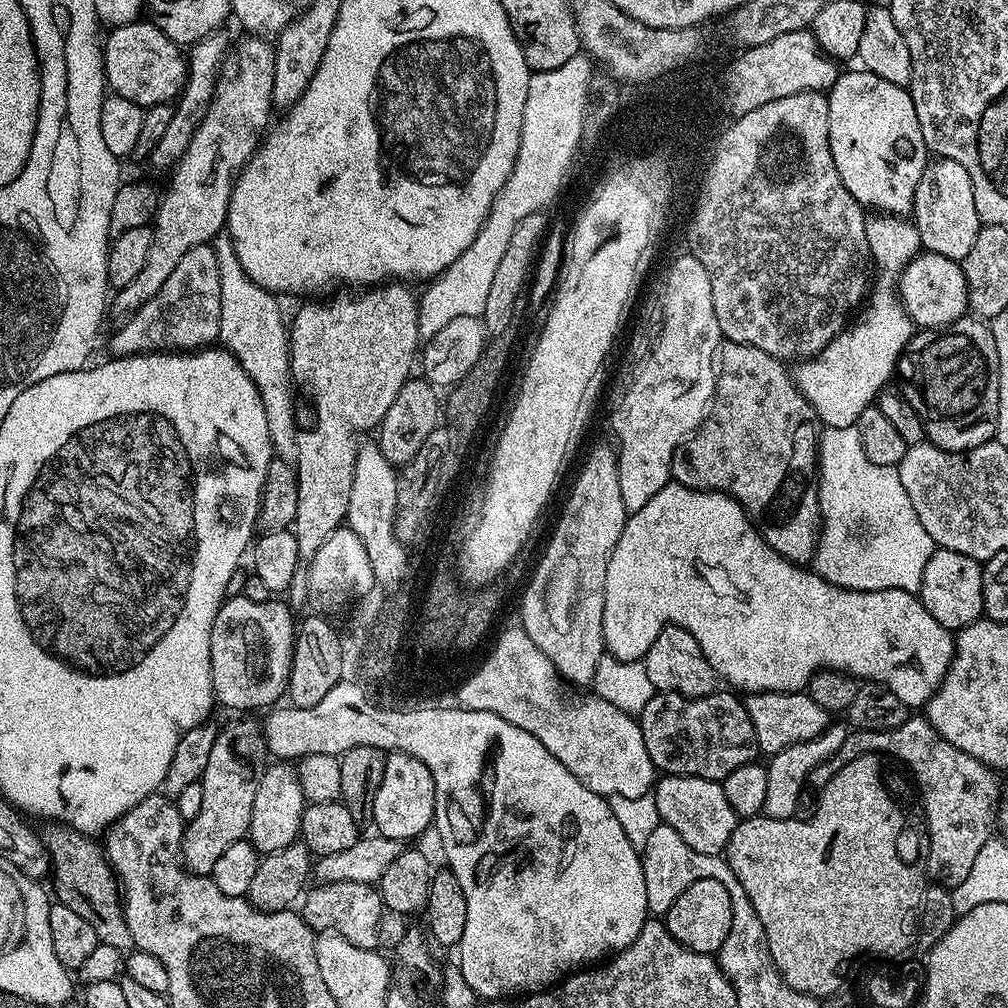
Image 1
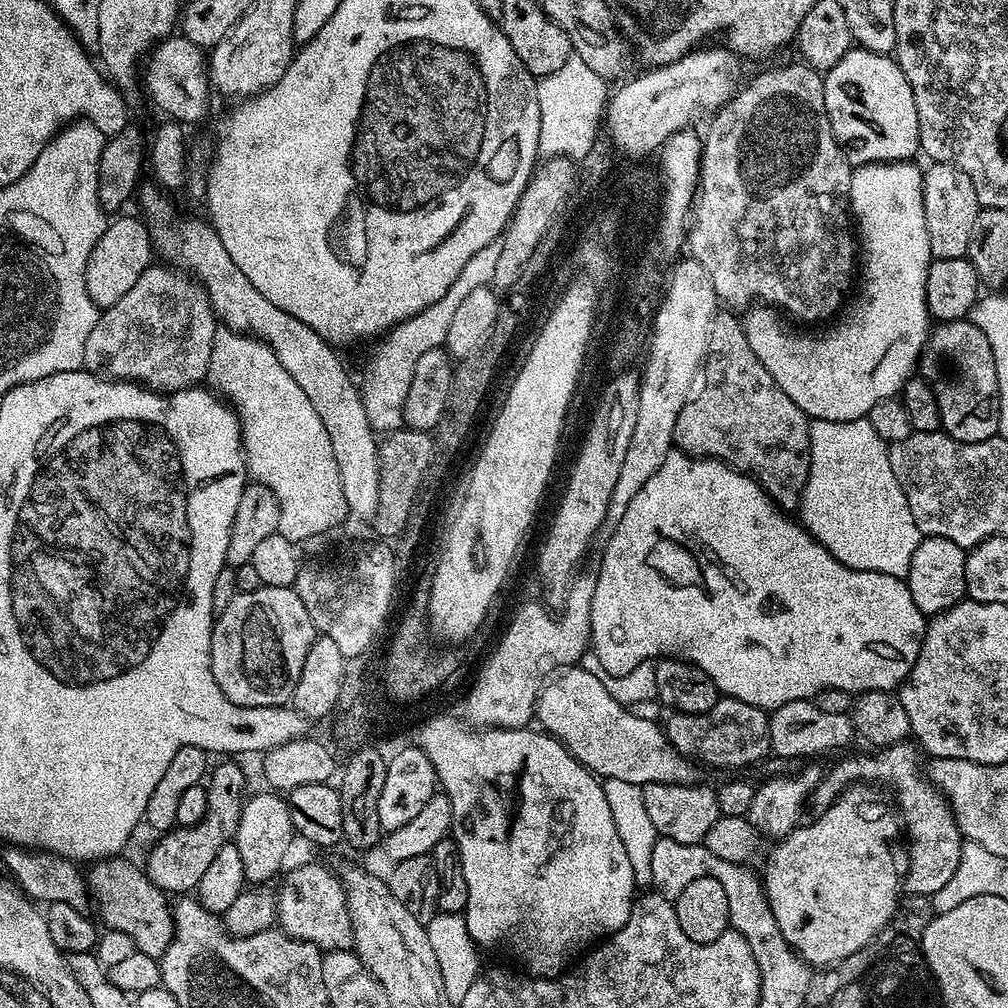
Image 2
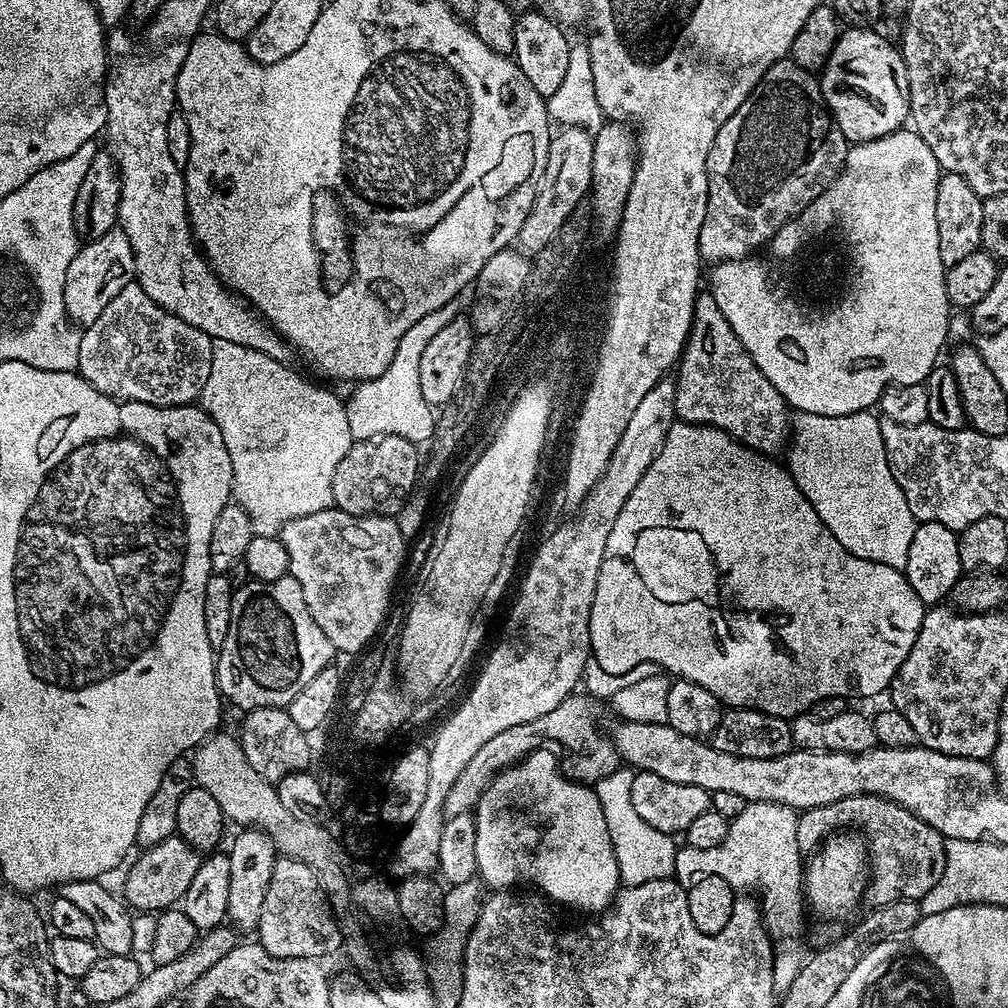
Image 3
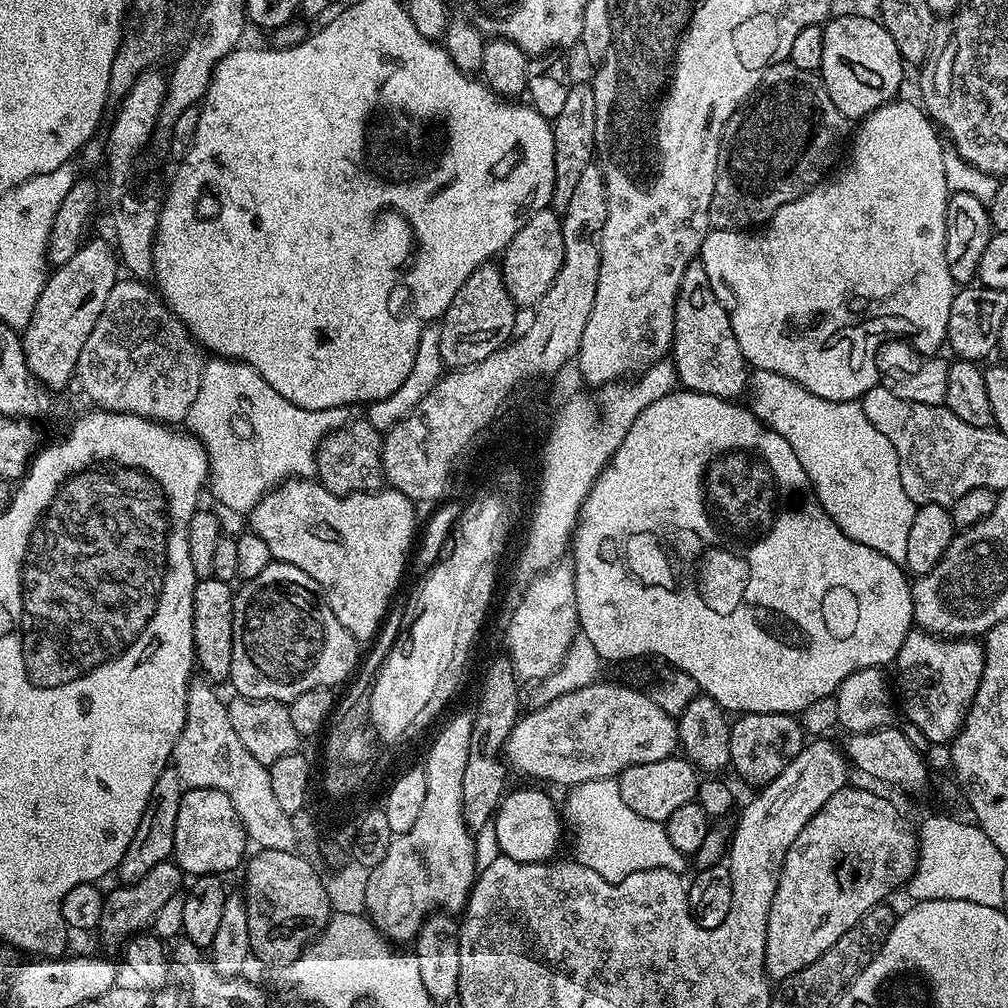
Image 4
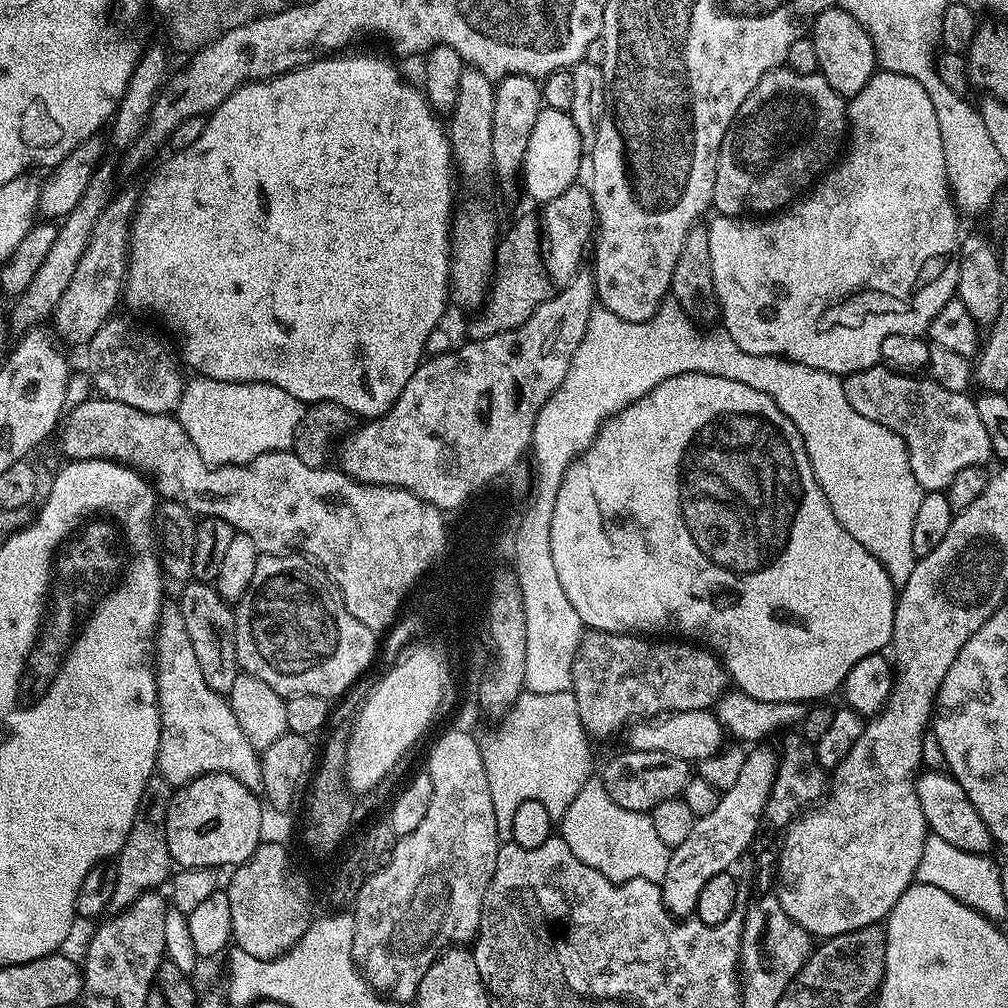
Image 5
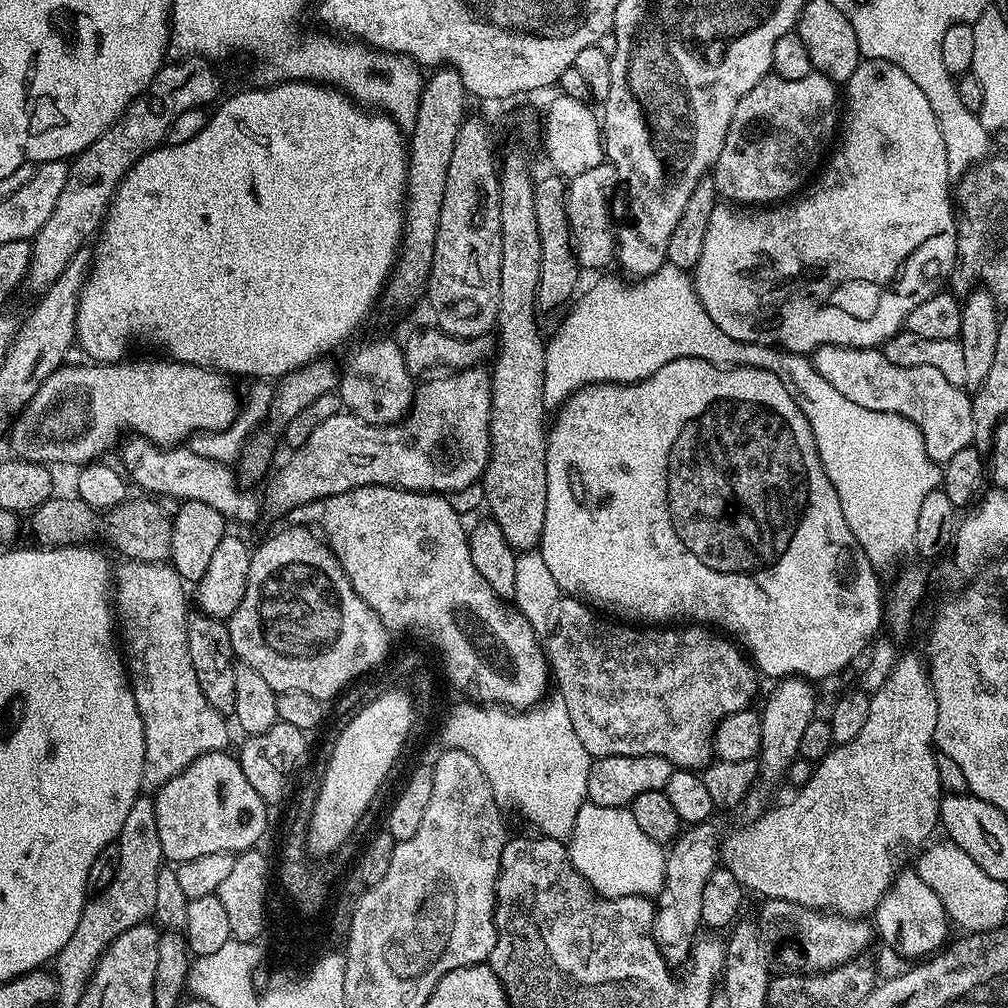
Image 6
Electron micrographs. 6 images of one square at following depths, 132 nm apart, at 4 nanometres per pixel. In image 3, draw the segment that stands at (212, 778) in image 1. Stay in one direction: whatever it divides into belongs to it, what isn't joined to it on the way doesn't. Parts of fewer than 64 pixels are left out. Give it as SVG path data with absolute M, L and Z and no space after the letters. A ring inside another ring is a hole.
M177 834L158 842L158 846L143 849L139 854L141 856L136 861L133 859L127 865L128 873L124 876L122 896L127 907L136 908L132 910L140 914L156 914L183 901L186 890L191 880L194 879L194 874L198 874L198 866L202 859L201 853L189 846Z

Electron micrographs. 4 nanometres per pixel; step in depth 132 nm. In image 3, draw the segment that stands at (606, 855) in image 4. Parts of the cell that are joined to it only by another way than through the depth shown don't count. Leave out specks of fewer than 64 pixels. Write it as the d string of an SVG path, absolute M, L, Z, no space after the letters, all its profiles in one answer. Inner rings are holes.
M619 766L594 784L598 802L602 802L602 814L606 814L606 830L610 830L610 842L618 864L618 874L623 887L642 886L642 882L666 879L672 876L677 841L662 830L654 830L634 810L630 802L630 786L634 786L636 772L631 767Z

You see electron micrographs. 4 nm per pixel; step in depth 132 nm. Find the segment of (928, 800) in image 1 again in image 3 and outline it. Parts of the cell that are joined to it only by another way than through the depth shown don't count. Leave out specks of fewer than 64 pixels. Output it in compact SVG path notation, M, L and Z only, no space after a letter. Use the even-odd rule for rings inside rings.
M862 794L842 798L838 802L830 802L826 806L805 808L799 813L796 821L798 830L798 846L801 850L815 850L833 835L837 830L860 830L864 828L862 836L870 845L870 875L866 885L866 900L872 908L880 908L886 902L895 900L920 901L930 890L934 890L934 882L942 878L942 870L946 866L946 850L944 849L945 837L940 835L934 826L922 822L910 810L898 806L898 802L887 800L881 796Z

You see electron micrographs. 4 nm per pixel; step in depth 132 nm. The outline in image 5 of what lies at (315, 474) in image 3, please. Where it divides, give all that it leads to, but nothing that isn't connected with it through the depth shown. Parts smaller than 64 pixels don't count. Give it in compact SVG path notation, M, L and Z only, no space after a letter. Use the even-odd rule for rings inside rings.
M196 374L185 383L184 393L174 413L176 421L190 434L190 442L198 449L198 454L211 464L249 464L258 454L283 452L296 443L296 431L304 417L306 405L298 398L286 394L273 384L258 382L222 382L214 378Z

